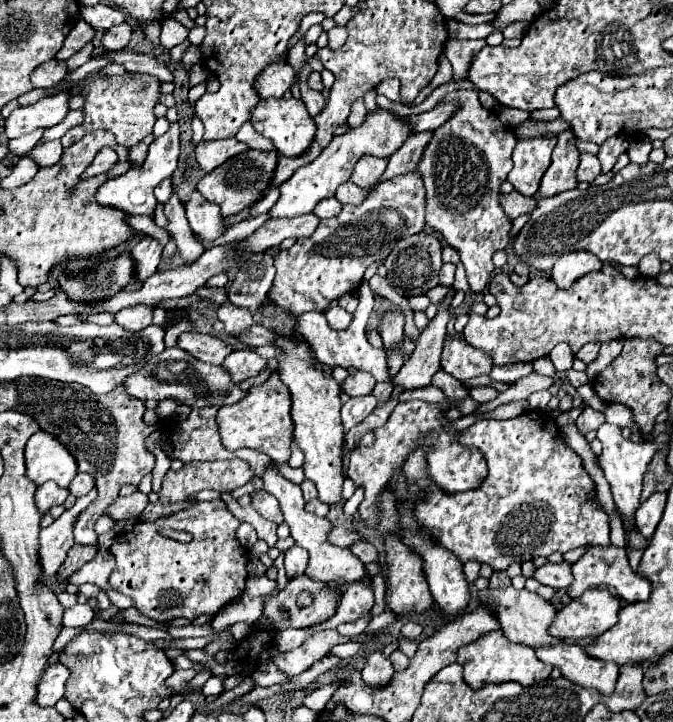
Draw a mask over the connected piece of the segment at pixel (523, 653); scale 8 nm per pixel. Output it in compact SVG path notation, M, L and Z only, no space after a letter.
M495 630L487 636L481 636L481 640L475 640L469 646L463 646L457 652L457 662L463 666L463 678L471 688L481 688L485 684L499 684L499 682L519 682L523 686L537 684L551 674L551 666L543 664L533 648L527 648L523 644L511 644L501 630Z

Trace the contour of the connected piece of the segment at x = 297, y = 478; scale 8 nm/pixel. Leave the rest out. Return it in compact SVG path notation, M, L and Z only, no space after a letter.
M279 464L279 470L283 472L283 476L287 476L289 480L293 480L295 484L301 484L301 482L305 480L305 476L303 476L303 470L301 470L301 468L297 470L297 468L289 468L287 464Z

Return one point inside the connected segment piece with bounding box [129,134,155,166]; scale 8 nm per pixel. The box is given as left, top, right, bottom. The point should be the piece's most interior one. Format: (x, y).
(138, 153)

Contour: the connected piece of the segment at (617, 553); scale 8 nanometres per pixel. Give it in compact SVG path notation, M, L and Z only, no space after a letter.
M617 546L589 548L589 550L573 564L573 576L575 576L575 582L569 586L569 596L571 596L571 598L579 598L585 590L597 588L597 586L601 586L601 584L607 584L607 586L615 588L617 596L619 596L621 600L627 600L627 602L641 602L641 600L647 600L649 594L651 594L651 582L631 570L629 558L627 558L627 550L625 550L625 548L617 548Z

